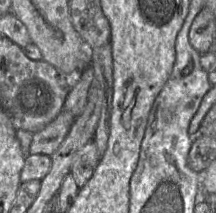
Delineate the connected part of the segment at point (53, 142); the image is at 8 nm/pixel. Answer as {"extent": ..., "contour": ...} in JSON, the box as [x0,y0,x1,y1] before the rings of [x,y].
{"extent":[29,110,76,156],"contour":[[[61,110],[45,128],[33,134],[29,155],[52,156],[68,135],[76,117]]]}

